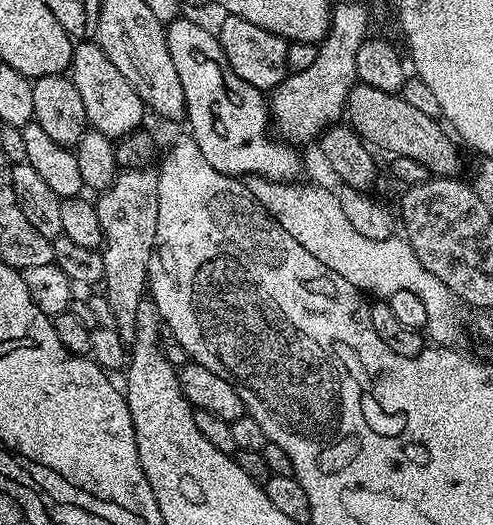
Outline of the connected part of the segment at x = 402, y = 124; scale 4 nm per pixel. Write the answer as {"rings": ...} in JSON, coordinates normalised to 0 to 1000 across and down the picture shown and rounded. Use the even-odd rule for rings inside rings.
{"rings":[[[722,156],[704,187],[700,227],[738,272],[787,288],[787,297],[838,299],[838,307],[862,314],[866,328],[882,337],[923,337],[933,331],[931,324],[939,318],[939,303],[931,297],[933,274],[909,255],[890,227],[872,227],[862,223],[862,215],[838,208],[815,179],[781,177],[773,170],[757,170],[757,162]]]}

